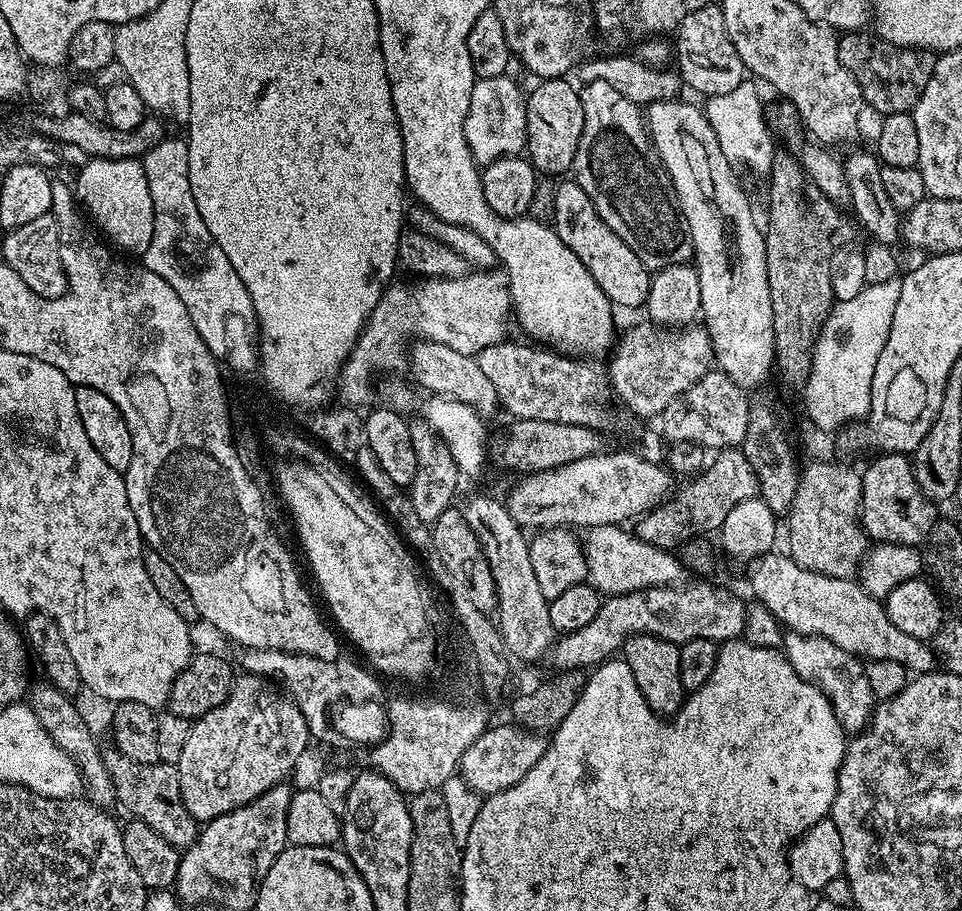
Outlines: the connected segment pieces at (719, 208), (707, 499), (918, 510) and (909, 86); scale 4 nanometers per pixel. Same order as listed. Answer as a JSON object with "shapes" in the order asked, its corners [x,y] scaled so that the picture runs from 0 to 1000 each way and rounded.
{"shapes":[[[[704,108],[692,111],[680,111],[673,115],[672,135],[674,138],[674,148],[678,151],[678,158],[685,169],[686,176],[690,179],[691,187],[694,188],[694,194],[699,198],[699,203],[703,210],[703,223],[707,226],[707,236],[709,245],[715,256],[715,261],[719,266],[719,280],[721,282],[721,293],[726,299],[726,310],[728,311],[728,340],[730,344],[731,359],[735,360],[740,369],[740,389],[747,407],[753,408],[768,422],[770,427],[786,426],[789,422],[794,422],[798,417],[798,412],[804,412],[807,404],[807,381],[805,380],[805,340],[800,336],[800,310],[796,301],[796,270],[794,269],[794,255],[786,247],[786,237],[782,234],[782,224],[778,221],[775,212],[769,207],[769,202],[765,199],[766,190],[763,188],[763,181],[751,169],[751,160],[746,160],[746,151],[742,147],[742,138],[738,138],[736,128],[732,126],[731,117],[722,119],[719,114],[714,114],[711,108]]],[[[768,491],[749,492],[743,501],[744,506],[741,507],[740,514],[738,509],[722,525],[716,526],[719,528],[707,541],[706,539],[702,541],[703,549],[695,548],[687,552],[660,572],[659,583],[666,593],[680,598],[681,602],[702,603],[708,596],[707,587],[718,575],[725,575],[732,584],[738,583],[739,580],[748,582],[765,552],[787,543],[784,512],[780,512],[775,498]]],[[[921,496],[912,499],[912,505],[903,512],[902,515],[897,515],[896,518],[896,542],[894,543],[894,577],[898,581],[899,588],[903,594],[914,595],[916,597],[947,597],[949,599],[959,598],[960,594],[965,591],[965,583],[973,576],[975,563],[973,563],[974,554],[968,549],[964,549],[958,542],[958,538],[954,533],[954,529],[950,525],[950,516],[948,515],[948,506],[941,497],[938,496]]],[[[902,33],[876,36],[871,43],[871,64],[892,90],[896,108],[903,120],[915,123],[916,128],[947,123],[952,117],[967,81],[971,81],[974,63],[958,53],[939,53],[921,46],[914,37]]]]}

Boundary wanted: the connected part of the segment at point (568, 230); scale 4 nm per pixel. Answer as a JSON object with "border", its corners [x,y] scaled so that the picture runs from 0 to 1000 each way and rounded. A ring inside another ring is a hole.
{"border":[[[586,196],[581,199],[583,202],[579,204],[578,212],[574,215],[575,243],[573,241],[573,245],[577,249],[580,261],[584,261],[584,266],[588,270],[593,270],[593,274],[597,274],[597,279],[601,279],[601,288],[605,288],[605,292],[609,292],[609,296],[613,296],[613,305],[617,305],[617,310],[622,310],[622,314],[626,314],[626,321],[630,323],[630,327],[636,329],[641,339],[668,339],[673,335],[676,323],[676,310],[678,308],[676,295],[665,286],[663,279],[659,279],[659,274],[655,274],[655,270],[651,270],[651,266],[647,266],[647,261],[642,261],[642,257],[638,257],[638,252],[634,252],[634,248],[630,248],[630,244],[626,244],[617,222],[613,222],[613,213],[609,213],[609,209],[605,209],[605,204],[600,202],[598,196]]]}

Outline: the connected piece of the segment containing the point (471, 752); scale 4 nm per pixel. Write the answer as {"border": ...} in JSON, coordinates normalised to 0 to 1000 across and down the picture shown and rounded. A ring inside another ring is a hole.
{"border":[[[535,794],[520,795],[504,799],[503,804],[489,819],[484,819],[484,828],[480,828],[476,851],[488,861],[501,876],[506,876],[543,858],[547,850],[568,828],[572,816],[564,804],[550,804],[548,799]]]}

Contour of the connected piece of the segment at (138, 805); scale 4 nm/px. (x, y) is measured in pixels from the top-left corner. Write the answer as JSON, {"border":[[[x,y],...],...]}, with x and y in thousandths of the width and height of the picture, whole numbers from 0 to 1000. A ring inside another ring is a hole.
{"border":[[[120,823],[107,827],[108,840],[114,852],[120,881],[126,883],[134,897],[152,902],[177,929],[184,933],[196,931],[204,923],[205,901],[200,899],[187,878],[187,855],[185,845],[169,836],[144,839]]]}

